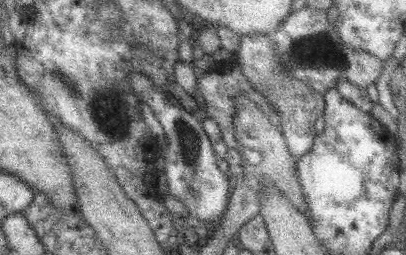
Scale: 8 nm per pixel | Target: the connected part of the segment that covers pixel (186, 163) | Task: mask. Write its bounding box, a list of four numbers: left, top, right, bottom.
[129,72,231,227]

